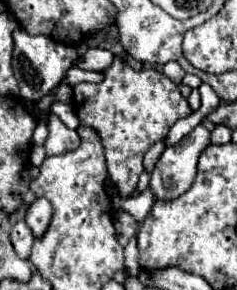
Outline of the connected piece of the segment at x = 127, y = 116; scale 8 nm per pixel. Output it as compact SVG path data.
M119 57L113 65L103 71L103 81L99 83L79 83L73 87L73 109L79 121L95 129L105 147L107 171L111 181L117 185L121 197L135 191L139 175L143 173L143 155L147 149L165 139L169 127L191 115L187 99L181 97L179 87L155 69L131 69Z

